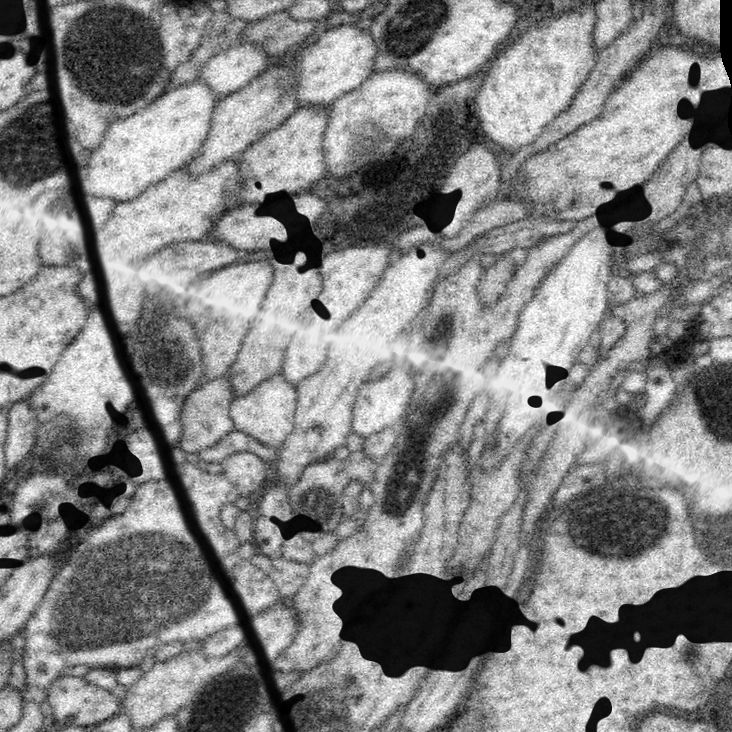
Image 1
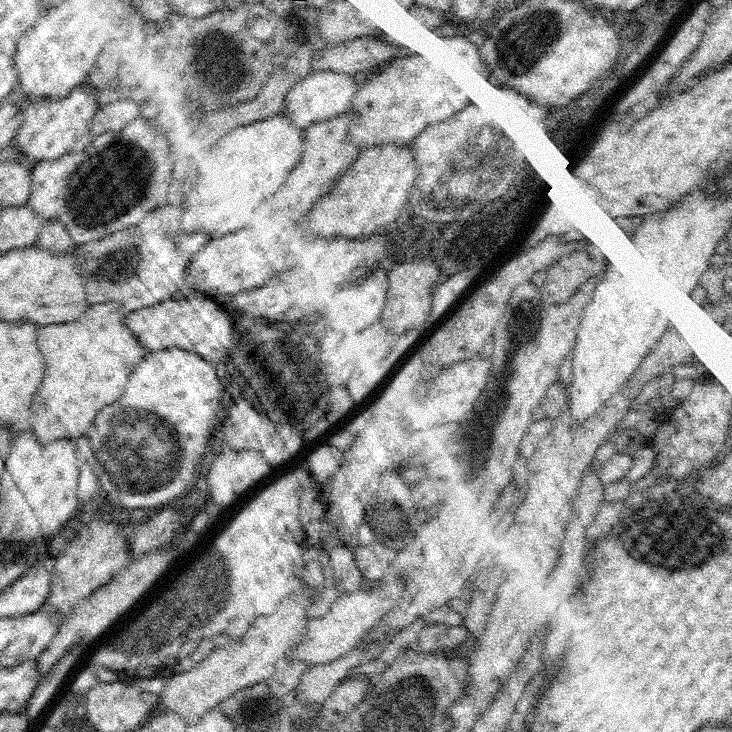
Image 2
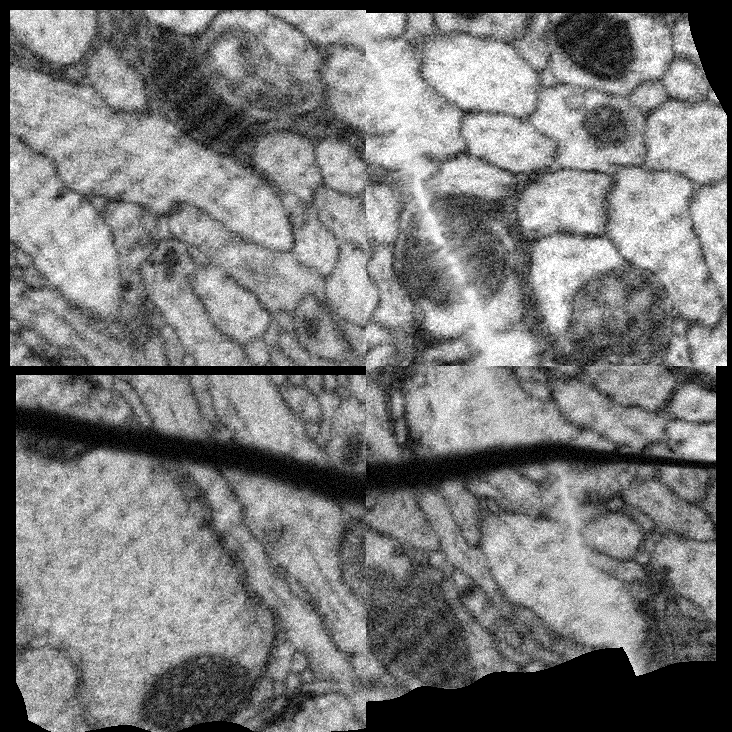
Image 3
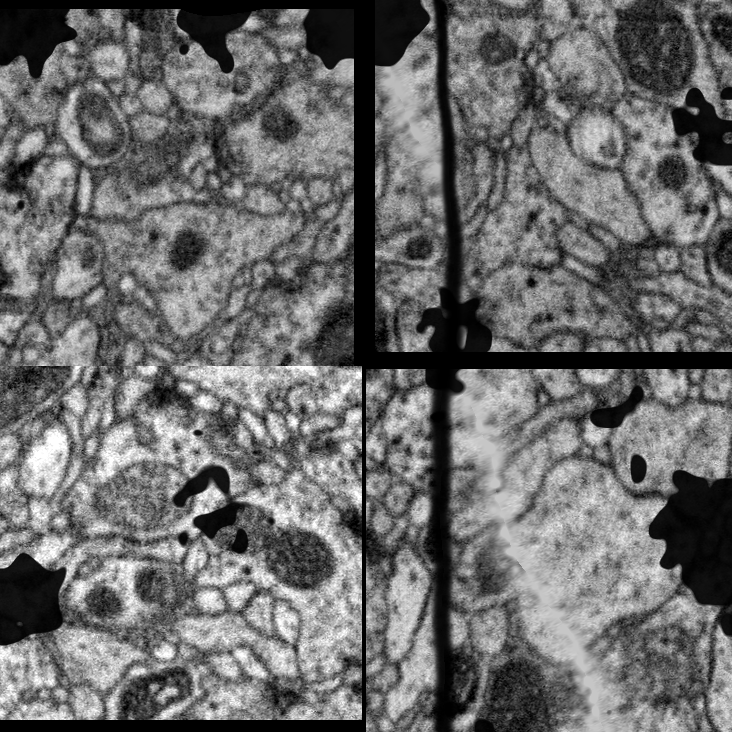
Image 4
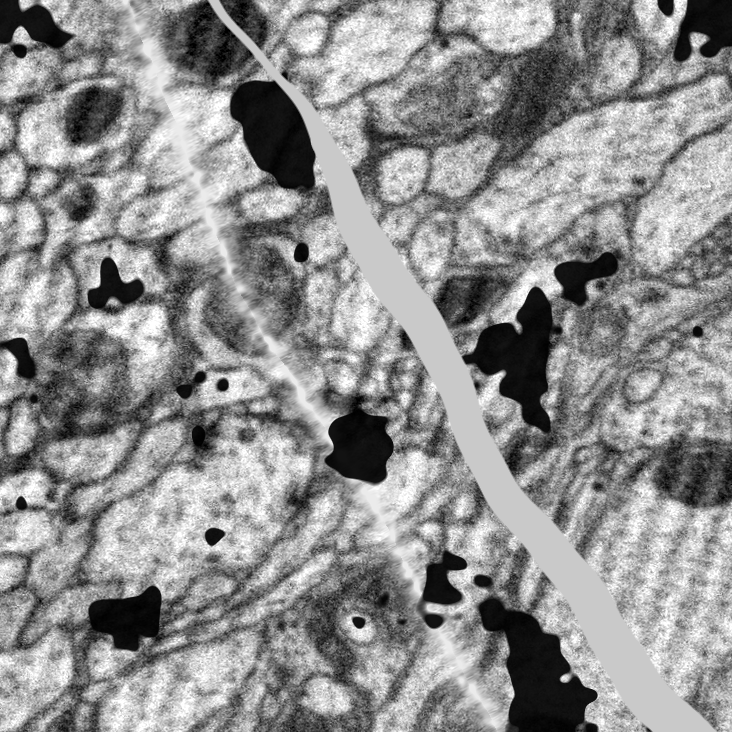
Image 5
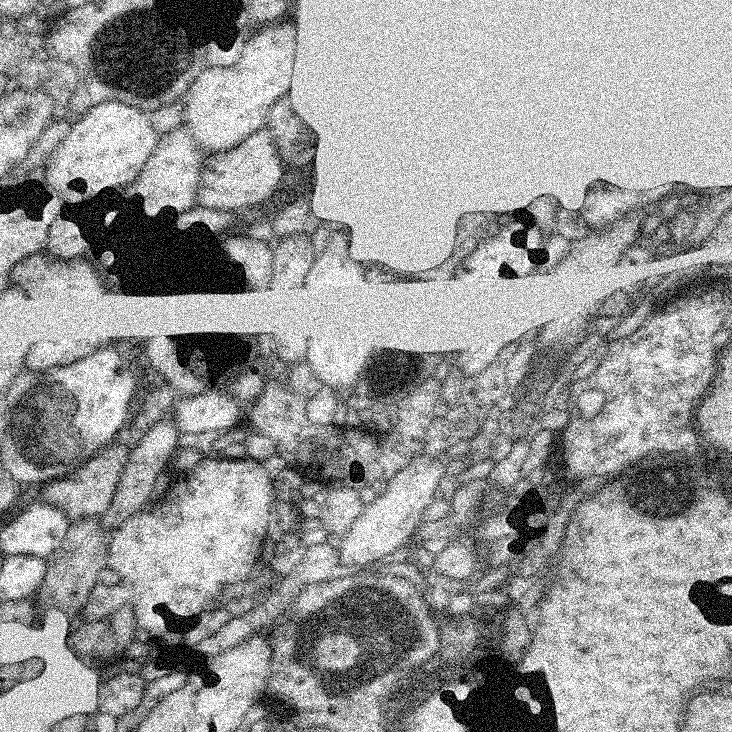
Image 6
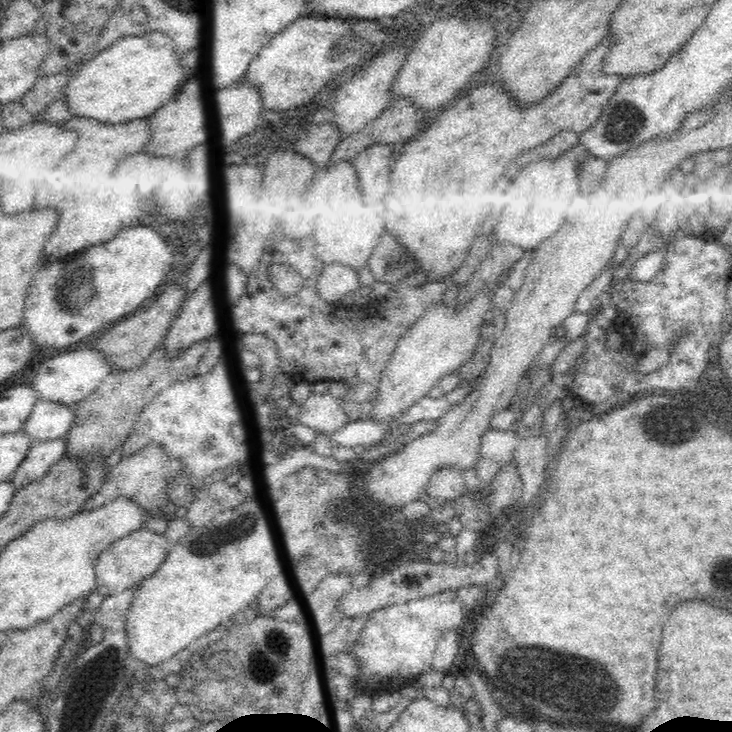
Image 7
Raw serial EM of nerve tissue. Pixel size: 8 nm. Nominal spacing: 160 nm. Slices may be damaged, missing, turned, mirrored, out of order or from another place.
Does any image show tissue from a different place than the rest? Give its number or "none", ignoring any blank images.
4

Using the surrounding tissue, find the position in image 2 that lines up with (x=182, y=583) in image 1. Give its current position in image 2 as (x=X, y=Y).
(x=211, y=588)

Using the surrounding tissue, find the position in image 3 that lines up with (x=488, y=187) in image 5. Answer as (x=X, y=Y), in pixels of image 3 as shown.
(x=243, y=171)

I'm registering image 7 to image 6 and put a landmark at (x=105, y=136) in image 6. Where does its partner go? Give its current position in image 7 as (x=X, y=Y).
(x=155, y=55)

